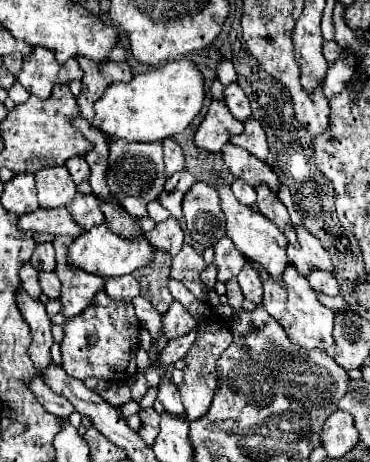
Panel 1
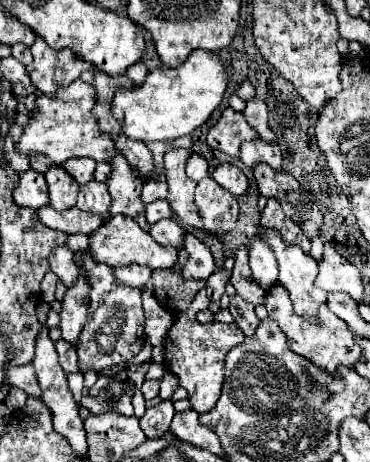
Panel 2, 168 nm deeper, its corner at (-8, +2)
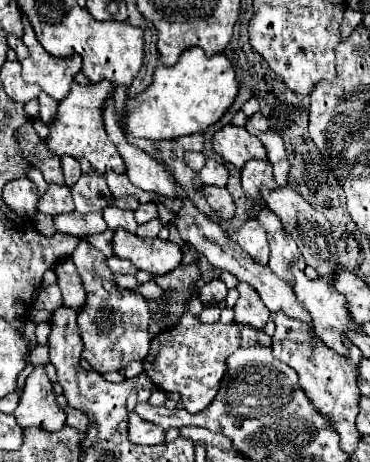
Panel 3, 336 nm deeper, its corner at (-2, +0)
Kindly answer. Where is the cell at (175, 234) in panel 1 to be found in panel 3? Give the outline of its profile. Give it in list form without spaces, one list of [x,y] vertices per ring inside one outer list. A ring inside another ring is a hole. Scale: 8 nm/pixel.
[[[154,219],[154,221],[150,221],[150,223],[140,225],[138,231],[136,231],[136,235],[138,235],[138,237],[152,237],[152,239],[154,239],[160,229],[162,229],[162,223],[160,223],[158,219]]]

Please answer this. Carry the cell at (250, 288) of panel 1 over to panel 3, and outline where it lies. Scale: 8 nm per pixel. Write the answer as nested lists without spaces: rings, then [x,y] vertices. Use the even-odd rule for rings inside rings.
[[[248,219],[238,231],[236,231],[236,243],[258,263],[266,265],[268,257],[270,257],[270,249],[268,249],[268,239],[266,239],[266,231],[260,227],[260,223],[256,219]]]

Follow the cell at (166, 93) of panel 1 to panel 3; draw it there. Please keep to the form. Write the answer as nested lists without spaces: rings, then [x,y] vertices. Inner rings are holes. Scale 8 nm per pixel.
[[[198,47],[188,49],[174,67],[158,65],[152,85],[142,95],[126,101],[126,135],[158,141],[200,133],[222,119],[232,107],[238,89],[236,73],[224,53],[208,57]]]

